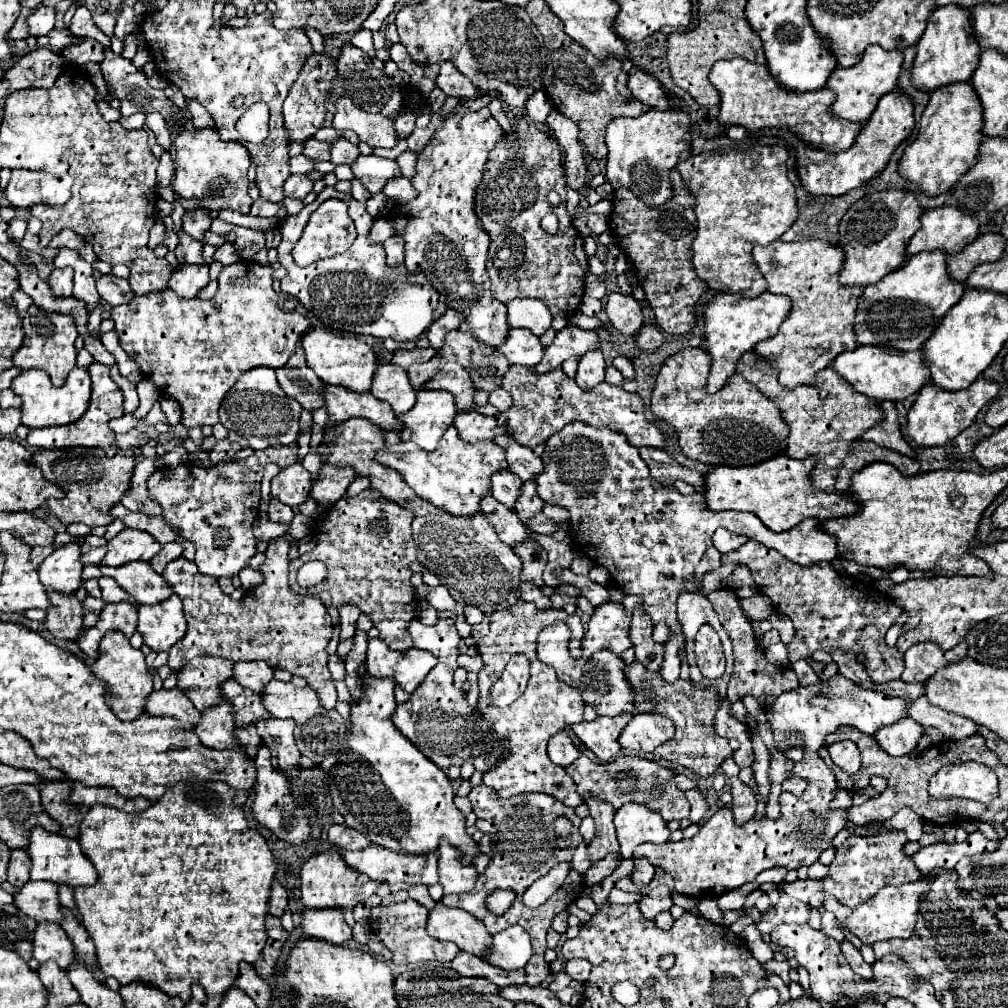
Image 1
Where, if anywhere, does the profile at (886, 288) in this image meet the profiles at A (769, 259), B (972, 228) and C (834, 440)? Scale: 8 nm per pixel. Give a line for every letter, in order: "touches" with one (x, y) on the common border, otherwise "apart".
A: touches (855, 316)
B: touches (928, 251)
C: apart

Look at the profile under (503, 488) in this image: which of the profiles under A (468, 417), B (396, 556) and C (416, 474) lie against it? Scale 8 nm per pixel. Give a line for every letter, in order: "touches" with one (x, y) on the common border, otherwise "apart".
A: apart
B: apart
C: touches (491, 474)

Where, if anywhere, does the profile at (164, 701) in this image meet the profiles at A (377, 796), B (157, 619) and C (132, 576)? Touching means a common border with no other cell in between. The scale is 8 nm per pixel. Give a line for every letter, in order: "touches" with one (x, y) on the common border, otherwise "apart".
A: apart
B: apart
C: apart

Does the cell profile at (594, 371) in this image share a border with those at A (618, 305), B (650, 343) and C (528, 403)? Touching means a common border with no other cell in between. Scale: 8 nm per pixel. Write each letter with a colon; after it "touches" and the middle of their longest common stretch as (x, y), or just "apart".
A: apart
B: apart
C: touches (582, 387)

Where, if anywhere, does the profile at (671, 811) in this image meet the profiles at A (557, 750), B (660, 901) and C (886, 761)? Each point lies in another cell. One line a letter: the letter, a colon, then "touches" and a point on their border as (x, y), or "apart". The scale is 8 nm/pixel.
A: touches (574, 760)
B: apart
C: apart

